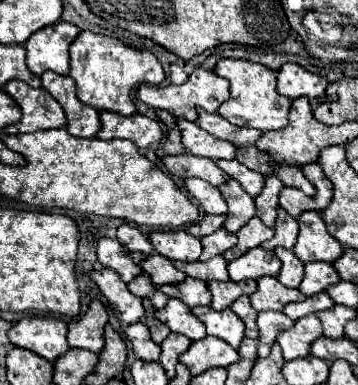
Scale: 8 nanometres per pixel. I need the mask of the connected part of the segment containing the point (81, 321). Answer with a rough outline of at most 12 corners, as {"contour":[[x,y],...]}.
{"contour":[[105,306],[89,310],[69,322],[67,342],[95,354],[103,350]]}

